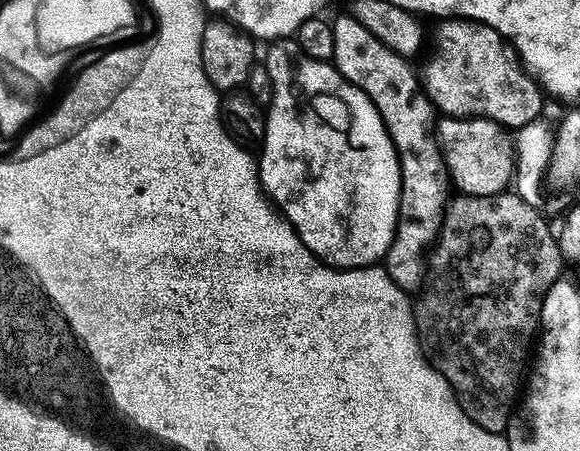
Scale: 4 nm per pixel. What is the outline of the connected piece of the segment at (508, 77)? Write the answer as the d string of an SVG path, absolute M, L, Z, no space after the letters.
M469 19L437 23L436 47L440 52L429 57L424 75L422 71L424 93L437 112L444 111L440 113L448 117L493 119L505 129L524 127L541 118L546 96L499 33Z

